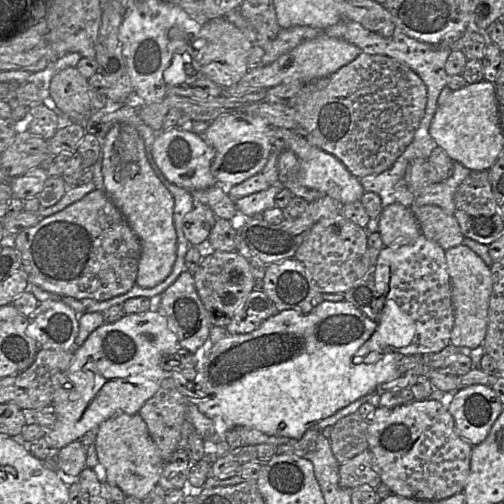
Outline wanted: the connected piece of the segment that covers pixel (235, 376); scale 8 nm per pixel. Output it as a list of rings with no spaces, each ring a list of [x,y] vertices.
[[[323,300],[318,306],[314,307],[308,313],[302,313],[296,310],[279,311],[273,316],[266,319],[257,329],[247,334],[230,334],[226,335],[213,343],[205,361],[202,365],[202,374],[206,382],[207,395],[201,397],[185,397],[187,403],[195,404],[198,409],[213,419],[217,416],[222,417],[230,427],[248,427],[256,429],[268,435],[284,436],[293,439],[300,439],[306,430],[312,428],[313,425],[320,420],[332,416],[340,409],[348,406],[350,403],[357,399],[375,393],[375,391],[385,382],[391,380],[396,373],[397,366],[403,354],[396,352],[382,352],[380,359],[374,363],[365,363],[363,358],[365,354],[365,344],[372,338],[377,329],[377,321],[374,321],[365,316],[358,308],[352,303],[347,301],[327,301]]]

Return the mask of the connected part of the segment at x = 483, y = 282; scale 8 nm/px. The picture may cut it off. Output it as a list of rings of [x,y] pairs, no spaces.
[[[464,244],[445,250],[445,258],[454,313],[450,344],[457,348],[474,349],[483,345],[487,332],[488,308],[493,285],[490,267]]]

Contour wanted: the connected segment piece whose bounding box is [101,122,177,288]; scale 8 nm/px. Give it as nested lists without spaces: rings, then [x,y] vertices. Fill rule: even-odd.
[[[114,124],[102,141],[104,191],[126,218],[142,245],[136,284],[152,288],[171,273],[177,257],[177,235],[173,222],[174,198],[157,177],[148,158],[144,140],[132,125]]]

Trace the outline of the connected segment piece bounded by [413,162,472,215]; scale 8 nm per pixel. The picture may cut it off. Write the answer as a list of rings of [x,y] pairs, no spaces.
[[[454,162],[451,176],[442,182],[428,184],[419,195],[416,195],[413,205],[416,207],[436,205],[446,214],[454,215],[457,188],[471,172],[462,164]]]

